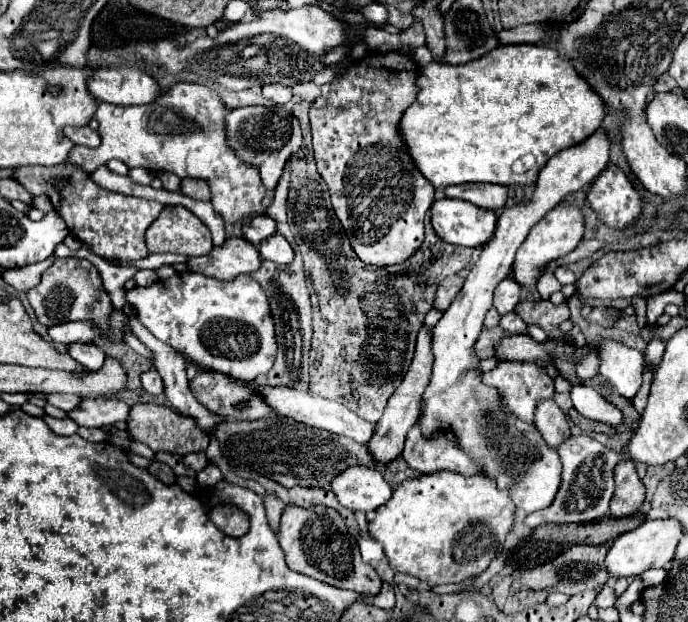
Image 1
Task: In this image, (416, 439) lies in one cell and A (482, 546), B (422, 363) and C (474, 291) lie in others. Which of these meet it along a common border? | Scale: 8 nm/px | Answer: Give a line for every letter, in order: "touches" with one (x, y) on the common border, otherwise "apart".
A: touches (450, 471)
B: touches (406, 436)
C: touches (453, 442)

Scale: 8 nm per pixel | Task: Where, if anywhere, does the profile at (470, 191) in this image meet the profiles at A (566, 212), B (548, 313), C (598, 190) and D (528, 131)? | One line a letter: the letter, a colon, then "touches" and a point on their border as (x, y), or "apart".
A: apart
B: apart
C: apart
D: touches (477, 182)

